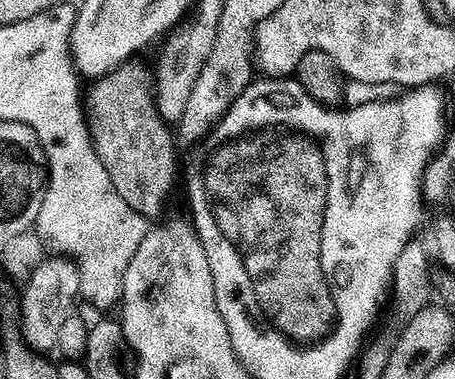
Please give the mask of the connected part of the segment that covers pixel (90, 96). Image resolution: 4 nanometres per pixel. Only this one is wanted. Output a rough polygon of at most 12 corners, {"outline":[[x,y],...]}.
{"outline":[[138,61],[95,78],[86,124],[116,193],[147,217],[176,139]]}

